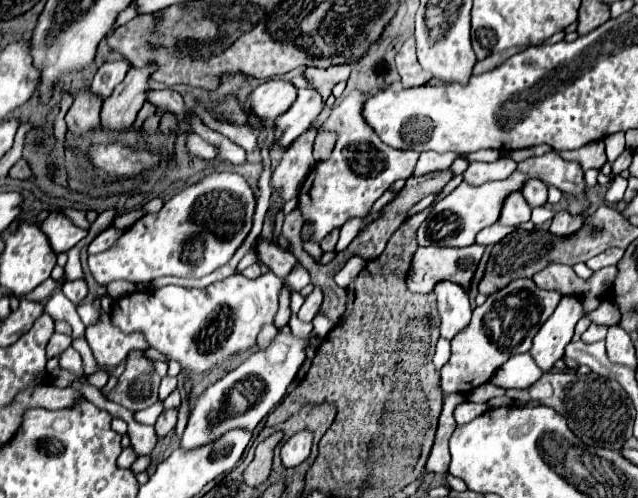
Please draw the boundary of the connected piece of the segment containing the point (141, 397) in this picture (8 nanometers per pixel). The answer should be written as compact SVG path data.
M132 350L126 356L126 370L118 378L116 388L104 396L132 412L138 412L158 400L158 384L160 376L156 374L152 360L140 350Z

